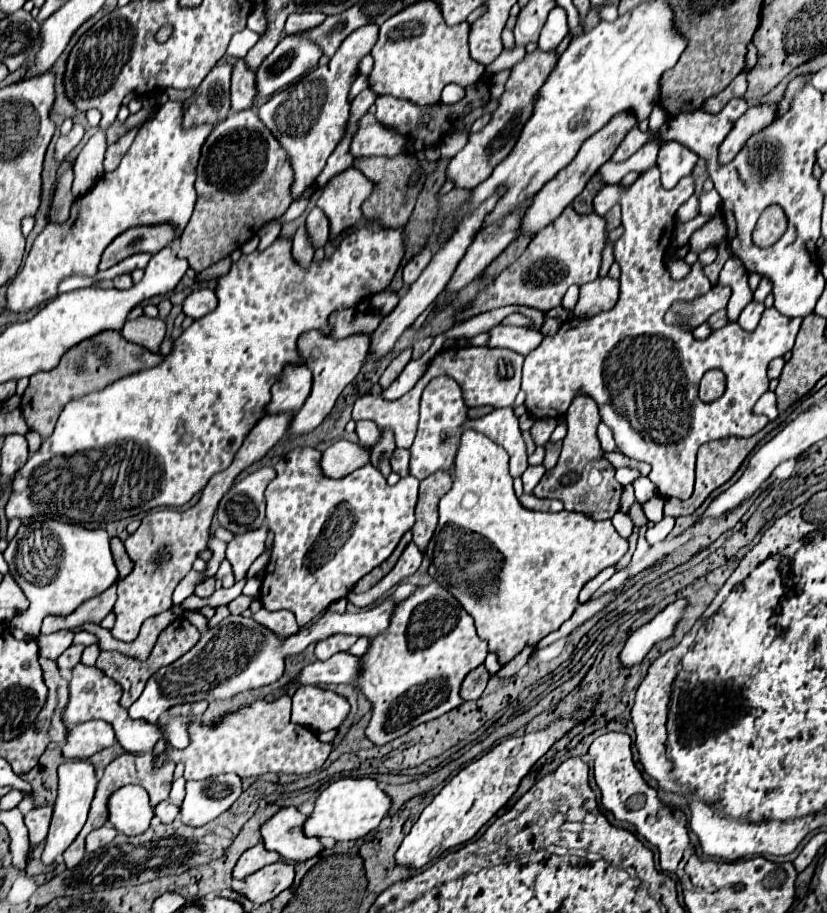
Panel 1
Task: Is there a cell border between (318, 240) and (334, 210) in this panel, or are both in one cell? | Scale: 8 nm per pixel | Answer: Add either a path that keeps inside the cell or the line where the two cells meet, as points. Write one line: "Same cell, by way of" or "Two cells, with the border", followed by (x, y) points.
Two cells, with the border (317, 207), (323, 210), (325, 216), (327, 216), (327, 218), (329, 219), (331, 240)

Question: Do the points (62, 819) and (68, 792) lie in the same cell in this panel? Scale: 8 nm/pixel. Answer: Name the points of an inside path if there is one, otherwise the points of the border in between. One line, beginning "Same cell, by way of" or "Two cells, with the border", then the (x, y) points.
Same cell, by way of (62, 805)

